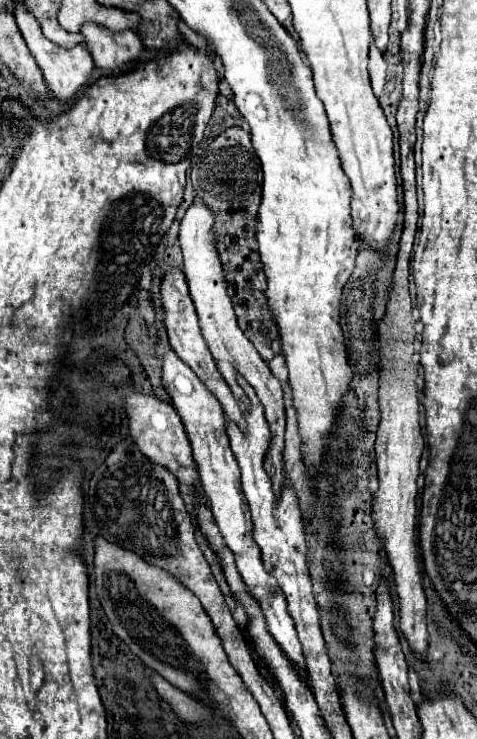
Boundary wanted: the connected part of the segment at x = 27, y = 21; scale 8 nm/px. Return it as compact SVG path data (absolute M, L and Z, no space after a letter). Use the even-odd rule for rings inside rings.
M20 2L16 6L16 22L18 22L18 28L22 32L22 38L26 40L28 44L28 50L32 52L32 56L36 58L42 74L44 74L44 80L50 88L50 92L60 100L60 102L68 102L70 98L76 96L76 92L88 84L88 80L92 78L92 72L94 72L94 62L92 62L92 56L88 54L86 46L74 46L72 50L64 50L60 46L56 46L54 42L50 42L42 30L40 30L40 24L36 22L36 18L32 18L32 14L28 14L28 10L24 8L24 4Z

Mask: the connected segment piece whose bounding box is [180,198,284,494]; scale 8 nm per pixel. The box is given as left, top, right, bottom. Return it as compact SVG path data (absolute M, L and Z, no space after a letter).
M194 198L192 206L186 210L186 214L180 222L180 246L182 246L182 254L184 254L184 274L186 274L186 282L190 288L190 296L194 300L194 306L198 312L202 336L204 336L224 380L228 382L232 392L244 402L244 394L242 394L240 386L236 384L236 374L242 374L246 378L246 382L256 390L258 400L264 406L264 414L266 414L266 420L268 420L270 430L272 430L272 442L270 442L268 454L266 454L266 460L264 460L264 468L268 470L268 474L272 478L272 486L278 494L282 484L284 484L284 460L282 460L284 402L282 402L282 388L280 388L280 382L272 376L266 362L256 352L254 344L248 342L248 338L244 336L244 332L240 330L240 326L236 322L232 300L228 296L228 284L224 278L222 262L220 262L218 252L216 252L216 236L214 236L212 228L214 228L214 212L200 198Z

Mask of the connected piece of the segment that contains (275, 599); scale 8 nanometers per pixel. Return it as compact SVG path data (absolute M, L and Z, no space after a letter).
M172 348L164 350L162 362L164 362L164 366L162 366L164 390L168 392L172 406L176 408L176 412L184 424L184 430L188 434L188 440L190 440L190 446L194 452L194 462L198 466L202 490L210 500L210 508L212 508L214 520L220 528L220 534L222 534L224 542L228 544L228 548L234 552L236 568L238 568L242 580L246 582L248 592L262 606L262 612L264 612L264 618L268 622L268 630L270 630L272 638L280 644L280 648L286 652L286 656L290 656L294 666L304 672L306 666L304 666L302 646L300 646L300 640L296 636L294 622L288 614L286 598L284 598L276 578L272 578L272 574L268 574L264 570L262 558L260 558L260 548L256 546L256 542L252 538L252 520L248 514L248 502L244 498L244 492L240 490L240 468L238 468L238 462L236 462L236 458L230 450L230 444L228 444L228 436L224 430L222 406L216 400L216 396L204 386L204 382L178 358L178 354Z

